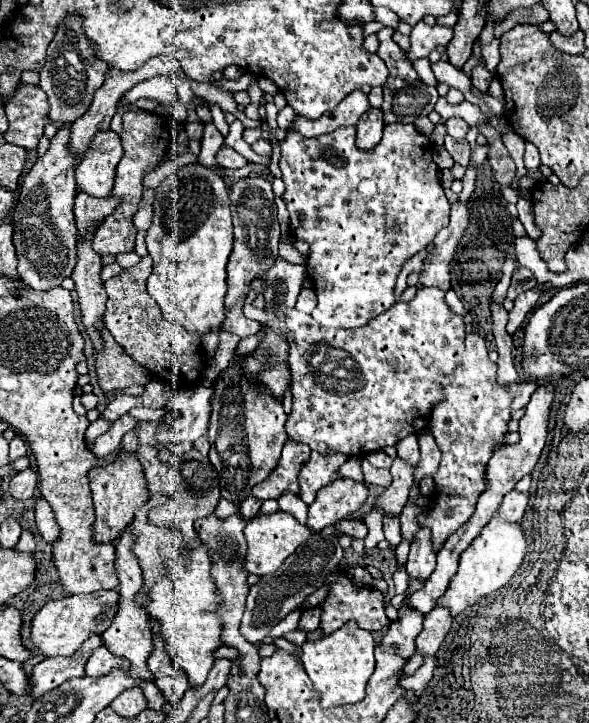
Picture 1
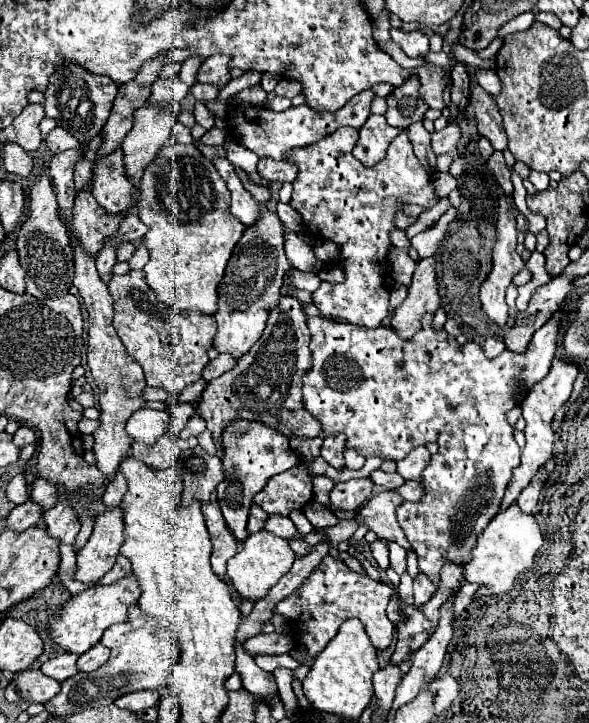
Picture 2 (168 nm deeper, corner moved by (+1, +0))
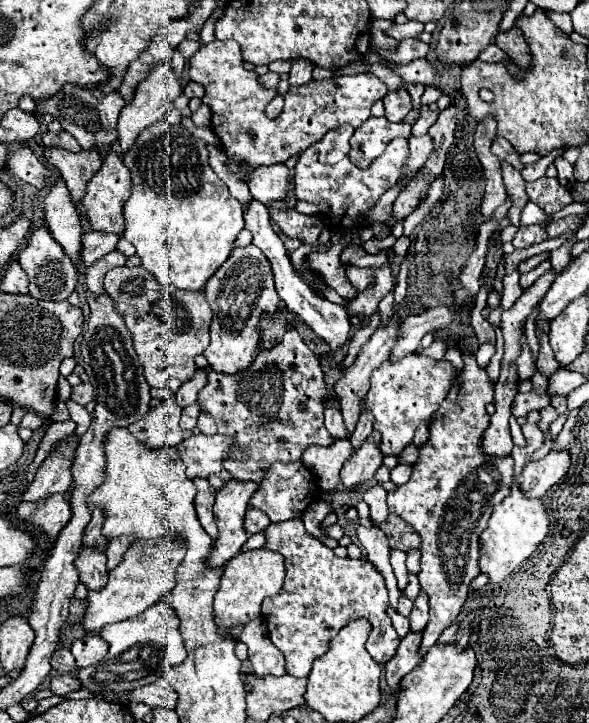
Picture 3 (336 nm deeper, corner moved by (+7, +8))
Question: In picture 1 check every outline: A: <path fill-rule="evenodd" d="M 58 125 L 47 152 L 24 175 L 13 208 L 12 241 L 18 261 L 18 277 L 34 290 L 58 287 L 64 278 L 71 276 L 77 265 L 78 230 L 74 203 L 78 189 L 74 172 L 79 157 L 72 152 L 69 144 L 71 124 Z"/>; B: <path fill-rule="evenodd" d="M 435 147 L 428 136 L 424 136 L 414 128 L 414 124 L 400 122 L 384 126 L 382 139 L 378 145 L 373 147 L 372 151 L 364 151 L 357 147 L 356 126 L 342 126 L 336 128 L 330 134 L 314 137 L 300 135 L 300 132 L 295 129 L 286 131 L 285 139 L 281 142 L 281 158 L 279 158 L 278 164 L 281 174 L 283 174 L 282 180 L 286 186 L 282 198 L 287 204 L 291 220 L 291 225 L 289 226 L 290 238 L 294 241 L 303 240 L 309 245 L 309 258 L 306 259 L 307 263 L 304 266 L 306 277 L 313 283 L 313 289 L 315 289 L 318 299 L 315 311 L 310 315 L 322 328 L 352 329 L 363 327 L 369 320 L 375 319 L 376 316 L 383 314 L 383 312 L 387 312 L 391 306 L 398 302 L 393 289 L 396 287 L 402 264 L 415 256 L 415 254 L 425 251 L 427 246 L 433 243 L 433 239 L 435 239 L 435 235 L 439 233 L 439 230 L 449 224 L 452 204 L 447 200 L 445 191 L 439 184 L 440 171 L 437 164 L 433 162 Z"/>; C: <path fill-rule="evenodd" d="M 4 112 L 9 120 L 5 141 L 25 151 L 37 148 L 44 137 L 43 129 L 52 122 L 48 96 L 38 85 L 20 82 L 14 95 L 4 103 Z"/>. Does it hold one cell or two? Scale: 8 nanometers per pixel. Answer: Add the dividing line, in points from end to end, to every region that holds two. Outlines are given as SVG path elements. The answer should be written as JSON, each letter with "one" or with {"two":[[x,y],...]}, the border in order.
{"A":"one","B":"one","C":"one"}

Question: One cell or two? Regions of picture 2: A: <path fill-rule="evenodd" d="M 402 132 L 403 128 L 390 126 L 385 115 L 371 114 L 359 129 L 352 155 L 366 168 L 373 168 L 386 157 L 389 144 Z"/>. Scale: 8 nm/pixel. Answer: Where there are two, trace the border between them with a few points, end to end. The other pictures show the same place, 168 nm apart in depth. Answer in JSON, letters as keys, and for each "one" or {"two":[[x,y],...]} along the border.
{"A":"one"}

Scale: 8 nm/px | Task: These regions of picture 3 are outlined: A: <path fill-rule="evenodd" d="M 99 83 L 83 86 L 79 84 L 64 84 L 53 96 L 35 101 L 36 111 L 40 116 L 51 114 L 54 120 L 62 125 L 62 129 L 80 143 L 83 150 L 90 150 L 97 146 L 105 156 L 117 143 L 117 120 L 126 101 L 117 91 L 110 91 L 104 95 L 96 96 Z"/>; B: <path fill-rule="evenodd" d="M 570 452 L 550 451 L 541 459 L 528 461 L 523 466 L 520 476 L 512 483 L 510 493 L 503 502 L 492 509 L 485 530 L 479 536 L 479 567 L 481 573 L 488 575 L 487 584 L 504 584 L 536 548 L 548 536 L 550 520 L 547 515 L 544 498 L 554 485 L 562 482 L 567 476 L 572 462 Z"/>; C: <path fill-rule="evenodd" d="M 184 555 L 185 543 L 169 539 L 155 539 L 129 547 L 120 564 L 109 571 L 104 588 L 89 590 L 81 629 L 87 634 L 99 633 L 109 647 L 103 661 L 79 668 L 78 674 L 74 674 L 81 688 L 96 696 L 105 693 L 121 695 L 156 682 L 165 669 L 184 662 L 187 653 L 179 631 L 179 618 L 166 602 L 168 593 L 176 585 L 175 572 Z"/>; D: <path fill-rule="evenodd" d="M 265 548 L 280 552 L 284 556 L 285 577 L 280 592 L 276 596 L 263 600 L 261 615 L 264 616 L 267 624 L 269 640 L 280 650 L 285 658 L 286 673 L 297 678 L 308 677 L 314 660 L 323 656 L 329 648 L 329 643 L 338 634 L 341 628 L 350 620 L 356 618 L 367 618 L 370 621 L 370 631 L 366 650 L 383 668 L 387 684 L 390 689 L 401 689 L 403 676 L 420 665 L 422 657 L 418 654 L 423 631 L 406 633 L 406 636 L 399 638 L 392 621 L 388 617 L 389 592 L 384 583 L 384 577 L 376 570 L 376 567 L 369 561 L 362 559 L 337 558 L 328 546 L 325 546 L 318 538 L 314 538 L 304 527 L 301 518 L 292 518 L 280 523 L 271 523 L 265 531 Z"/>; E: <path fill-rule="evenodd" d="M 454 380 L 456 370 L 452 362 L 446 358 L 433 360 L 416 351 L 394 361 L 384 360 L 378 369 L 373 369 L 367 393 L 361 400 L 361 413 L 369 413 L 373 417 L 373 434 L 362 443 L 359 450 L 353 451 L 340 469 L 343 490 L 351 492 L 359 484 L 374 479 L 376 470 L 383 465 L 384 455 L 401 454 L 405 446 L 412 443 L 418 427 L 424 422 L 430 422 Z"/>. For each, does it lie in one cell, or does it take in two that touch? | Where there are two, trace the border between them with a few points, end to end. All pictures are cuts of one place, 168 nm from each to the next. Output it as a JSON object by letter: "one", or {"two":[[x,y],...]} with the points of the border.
{"A":"one","B":{"two":[[516,480],[519,489],[525,495],[530,498],[540,498],[543,500]]},"C":{"two":[[165,598],[160,597],[138,614],[107,623],[99,632]]},"D":{"two":[[399,638],[395,651],[383,666]]},"E":{"two":[[373,431],[380,435],[378,448],[383,455]]}}

